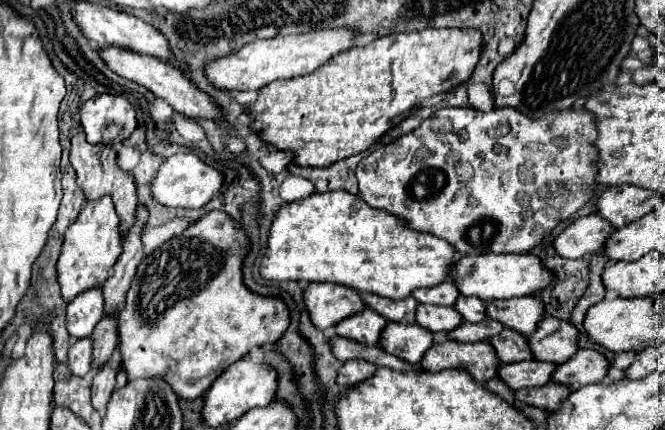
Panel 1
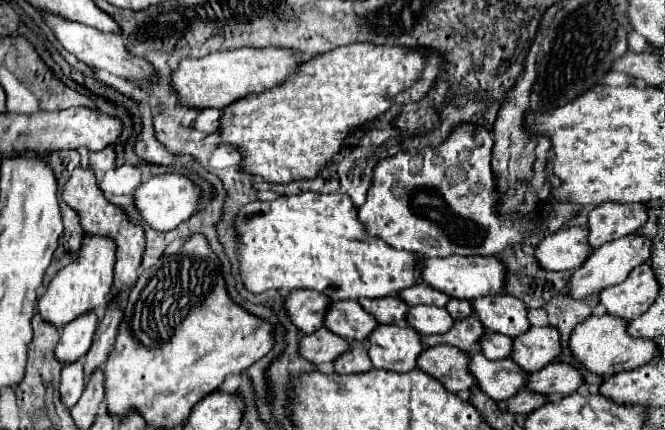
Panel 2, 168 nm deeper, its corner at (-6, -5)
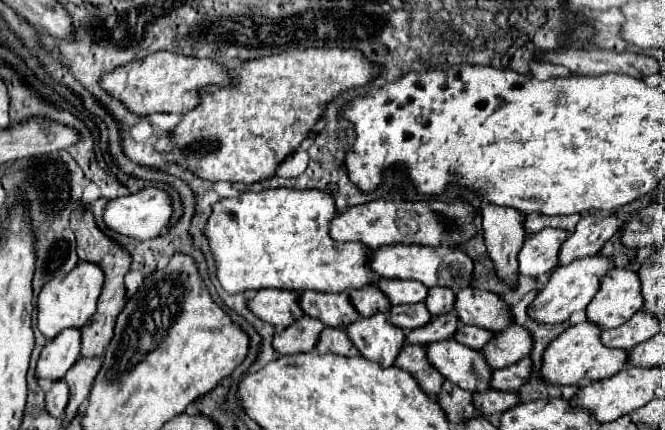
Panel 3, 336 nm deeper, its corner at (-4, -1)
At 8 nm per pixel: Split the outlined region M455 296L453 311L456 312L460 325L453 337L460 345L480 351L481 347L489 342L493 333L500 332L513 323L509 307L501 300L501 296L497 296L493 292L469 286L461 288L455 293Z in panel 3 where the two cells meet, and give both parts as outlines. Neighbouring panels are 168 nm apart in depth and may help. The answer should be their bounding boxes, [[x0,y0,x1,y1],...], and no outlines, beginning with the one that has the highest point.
[[453,287,511,333],[453,325,493,351]]

